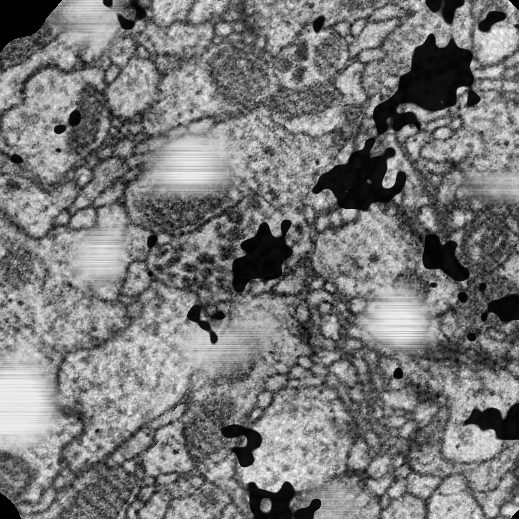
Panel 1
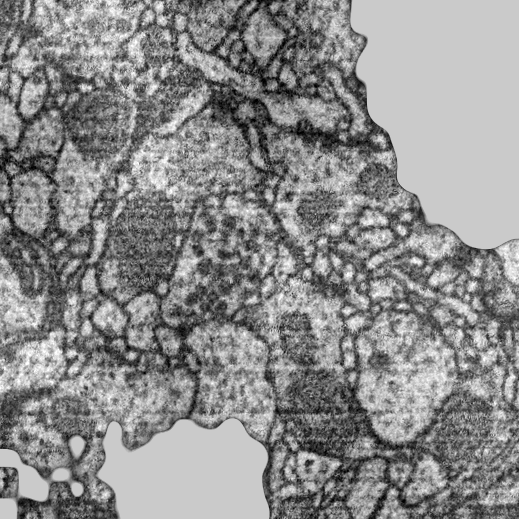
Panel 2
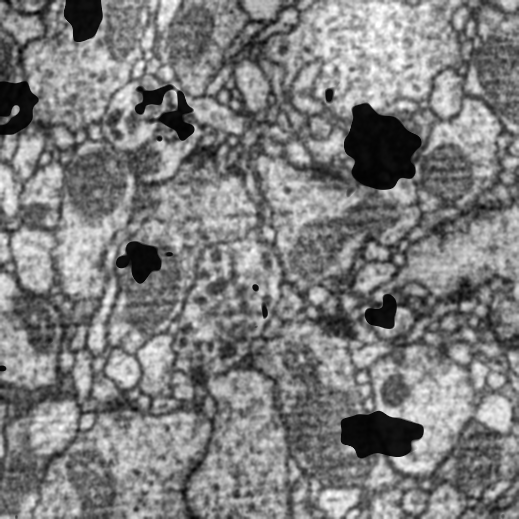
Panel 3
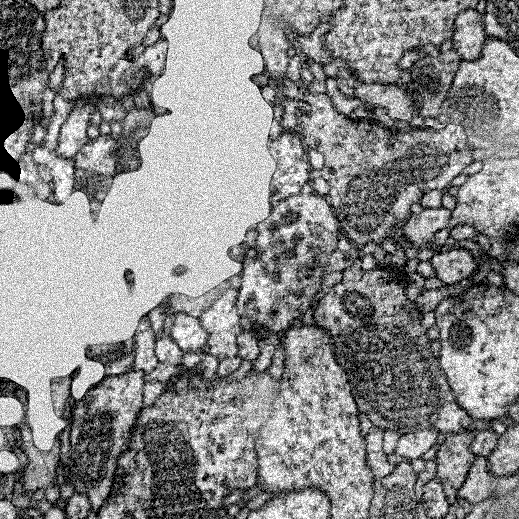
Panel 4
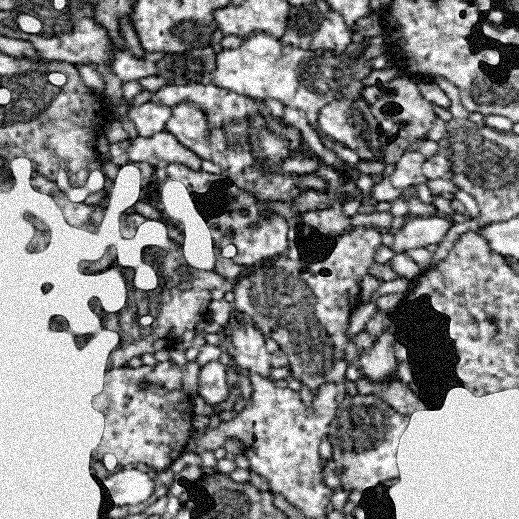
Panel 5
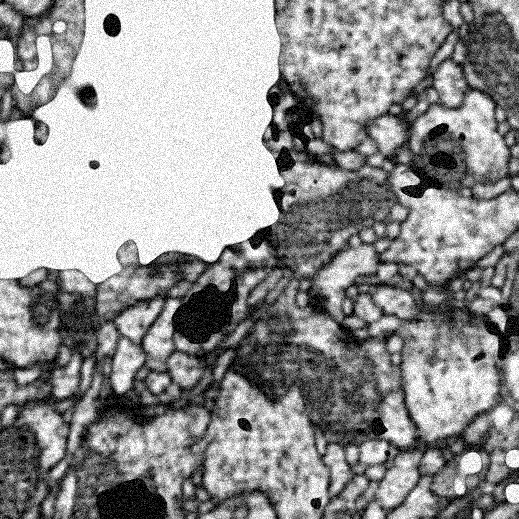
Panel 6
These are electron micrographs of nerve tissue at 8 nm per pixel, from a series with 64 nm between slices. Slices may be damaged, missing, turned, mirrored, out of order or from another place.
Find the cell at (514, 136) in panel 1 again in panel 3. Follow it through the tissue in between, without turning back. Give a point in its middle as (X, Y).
(373, 50)

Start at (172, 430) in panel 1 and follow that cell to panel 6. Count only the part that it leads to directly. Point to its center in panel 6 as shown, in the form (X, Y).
(373, 452)

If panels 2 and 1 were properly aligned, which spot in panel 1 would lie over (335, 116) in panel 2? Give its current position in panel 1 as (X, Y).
(424, 210)

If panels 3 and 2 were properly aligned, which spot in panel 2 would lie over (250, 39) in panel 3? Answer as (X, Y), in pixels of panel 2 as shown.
(261, 0)

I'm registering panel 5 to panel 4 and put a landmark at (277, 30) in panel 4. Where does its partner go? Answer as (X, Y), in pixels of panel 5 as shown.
(452, 233)

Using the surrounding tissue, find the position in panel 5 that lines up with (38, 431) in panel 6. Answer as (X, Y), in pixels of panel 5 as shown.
(67, 35)

